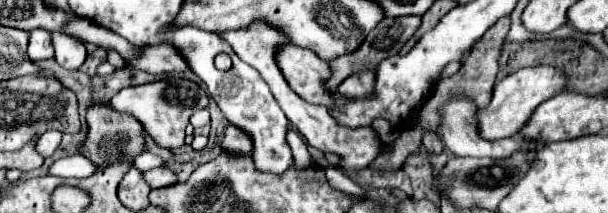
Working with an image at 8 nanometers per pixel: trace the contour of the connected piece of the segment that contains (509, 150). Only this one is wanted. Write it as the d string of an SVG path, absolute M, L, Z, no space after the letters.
M457 98L457 100L451 100L449 104L443 106L443 122L441 122L441 138L445 140L445 146L459 157L478 157L483 158L509 158L517 152L523 152L525 146L521 144L521 140L481 140L477 130L473 128L475 124L475 112L477 112L477 106L471 102L471 100L465 100L465 98Z

